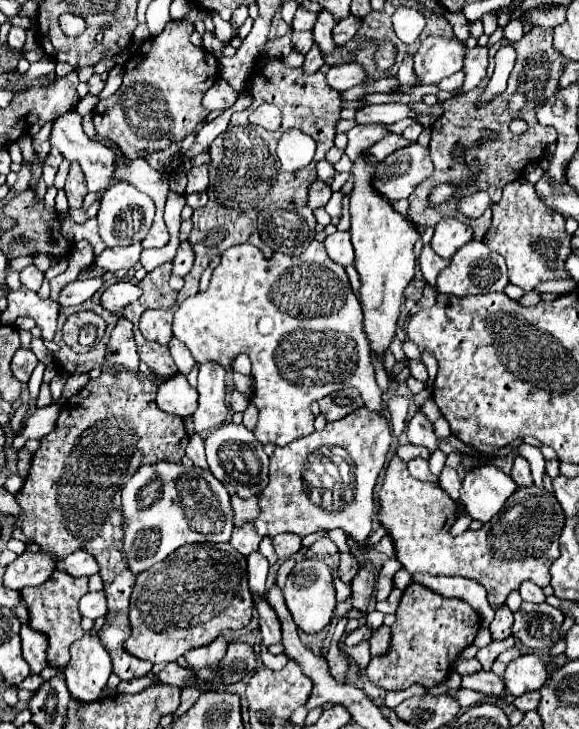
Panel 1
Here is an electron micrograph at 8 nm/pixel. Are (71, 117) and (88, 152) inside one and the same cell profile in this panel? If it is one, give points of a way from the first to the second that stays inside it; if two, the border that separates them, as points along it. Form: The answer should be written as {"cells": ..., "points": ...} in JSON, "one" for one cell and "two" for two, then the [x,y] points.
{"cells":"one","points":[[76,135]]}

